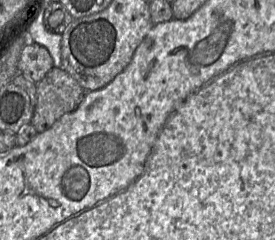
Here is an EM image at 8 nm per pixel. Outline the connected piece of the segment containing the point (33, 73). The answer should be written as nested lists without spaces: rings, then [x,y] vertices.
[[[29,41],[25,44],[17,64],[19,73],[38,83],[53,67],[52,56],[45,47]]]

